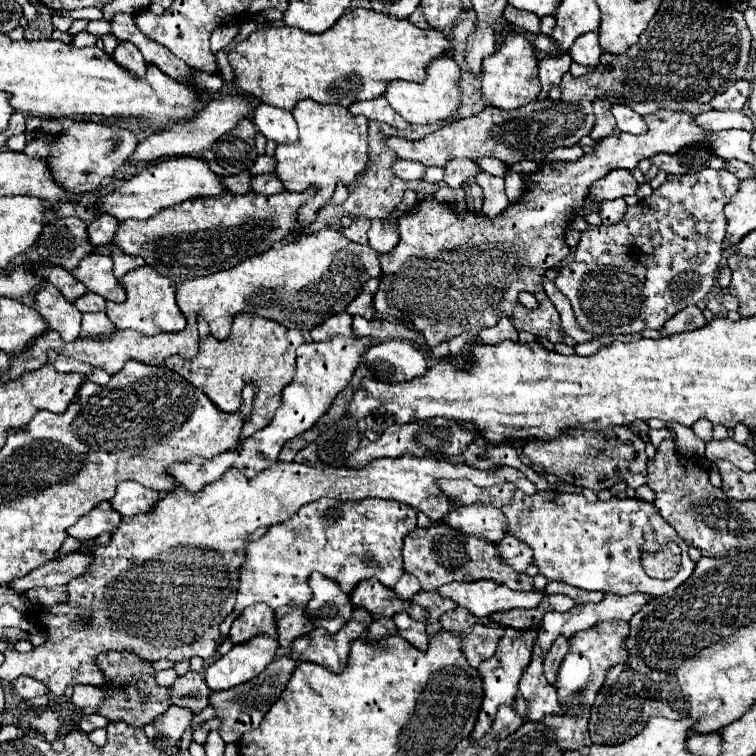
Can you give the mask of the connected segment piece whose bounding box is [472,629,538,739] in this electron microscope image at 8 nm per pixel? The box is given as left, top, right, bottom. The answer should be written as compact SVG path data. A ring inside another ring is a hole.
M506 629L506 635L502 637L502 641L498 645L496 655L486 659L484 663L480 663L478 671L480 671L482 681L484 681L484 703L482 703L482 709L480 709L480 715L478 715L478 723L472 731L472 737L480 739L490 729L492 719L494 719L500 703L502 705L514 703L514 697L518 693L518 681L524 673L524 667L528 667L528 663L530 663L530 653L532 653L536 635L538 635L536 629L526 629L524 633L520 633L520 629Z

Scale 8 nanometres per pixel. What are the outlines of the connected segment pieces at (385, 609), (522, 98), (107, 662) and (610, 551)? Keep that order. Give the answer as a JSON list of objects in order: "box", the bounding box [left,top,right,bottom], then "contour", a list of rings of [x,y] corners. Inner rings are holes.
[{"box":[350,579,426,621],"contour":[[[376,579],[360,581],[360,585],[356,585],[356,589],[350,593],[350,601],[356,609],[358,607],[366,609],[374,619],[380,619],[382,615],[390,619],[394,613],[406,611],[412,619],[426,621],[426,613],[424,609],[420,609],[420,605],[414,605],[410,601],[400,601],[392,589],[384,587]]]},{"box":[482,33,540,109],"contour":[[[516,33],[506,35],[502,45],[484,59],[482,69],[482,99],[486,105],[498,107],[498,109],[518,109],[530,101],[536,101],[540,93],[540,79],[538,79],[538,55],[532,47],[532,43]]]},{"box":[96,649,170,727],"contour":[[[132,649],[122,651],[106,651],[96,657],[98,669],[104,673],[106,683],[106,699],[98,705],[96,713],[106,717],[108,721],[124,721],[130,727],[144,727],[150,721],[154,721],[158,715],[162,715],[170,705],[170,687],[160,687],[156,683],[156,671],[150,661],[144,661],[142,657],[136,657]]]},{"box":[440,479,694,597],"contour":[[[444,479],[440,487],[456,507],[488,503],[500,509],[508,519],[508,533],[532,547],[534,563],[538,563],[540,573],[544,573],[548,581],[562,581],[586,591],[616,595],[648,593],[658,597],[680,587],[694,571],[694,561],[688,557],[688,545],[648,501],[614,497],[610,501],[588,503],[584,495],[562,491],[542,491],[528,497],[512,483],[482,489],[468,479]],[[670,539],[682,547],[682,569],[668,581],[648,577],[640,565],[640,549],[654,551]]]}]

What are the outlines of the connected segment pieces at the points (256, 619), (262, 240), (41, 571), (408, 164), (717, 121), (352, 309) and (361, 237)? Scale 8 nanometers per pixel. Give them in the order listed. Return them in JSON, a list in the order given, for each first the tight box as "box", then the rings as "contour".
[{"box":[230,603,278,645],"contour":[[[256,603],[250,605],[234,623],[230,629],[230,641],[234,645],[250,641],[256,635],[270,635],[270,637],[278,637],[276,633],[276,621],[274,621],[274,611],[264,605],[264,603]]]},{"box":[114,191,314,285],"contour":[[[282,191],[276,195],[238,195],[238,193],[224,193],[224,197],[194,197],[192,201],[182,201],[180,205],[172,205],[168,209],[162,209],[156,213],[156,217],[150,217],[146,221],[136,221],[128,219],[122,221],[116,229],[114,241],[120,245],[126,253],[130,255],[140,255],[144,257],[146,265],[154,267],[160,275],[172,279],[176,285],[202,277],[202,275],[212,275],[224,269],[230,269],[248,257],[260,255],[270,249],[270,245],[280,243],[286,239],[286,233],[296,225],[296,213],[298,207],[312,195],[314,191],[304,191],[304,193],[290,193]]]},{"box":[10,551,92,593],"contour":[[[80,551],[80,553],[70,553],[60,559],[54,559],[46,565],[40,565],[38,569],[30,571],[22,579],[10,581],[12,589],[18,593],[24,593],[28,589],[36,587],[54,587],[54,585],[66,585],[68,581],[80,577],[86,573],[88,565],[92,565],[92,551]]]},{"box":[394,159,426,181],"contour":[[[404,159],[394,161],[394,173],[400,175],[402,179],[408,179],[408,181],[422,179],[424,171],[426,171],[426,167],[422,163],[416,163],[416,161],[404,161]]]},{"box":[696,111,754,131],"contour":[[[710,111],[696,115],[696,123],[702,129],[722,131],[722,129],[746,129],[754,131],[752,119],[744,111]]]},{"box":[346,279,380,319],"contour":[[[380,279],[368,281],[368,283],[364,285],[364,289],[360,291],[360,295],[348,305],[346,313],[352,315],[352,317],[354,317],[354,315],[360,315],[360,317],[364,317],[364,319],[372,319],[374,313],[376,313],[376,309],[372,309],[372,301],[374,301],[374,295],[376,295],[376,291],[378,291],[378,285],[380,285]]]},{"box":[340,217,370,243],"contour":[[[358,217],[358,219],[354,219],[352,221],[352,225],[350,227],[346,227],[346,229],[340,229],[340,233],[346,237],[346,239],[350,239],[350,241],[354,241],[354,243],[368,243],[368,229],[370,229],[370,219],[364,219],[364,217]]]}]

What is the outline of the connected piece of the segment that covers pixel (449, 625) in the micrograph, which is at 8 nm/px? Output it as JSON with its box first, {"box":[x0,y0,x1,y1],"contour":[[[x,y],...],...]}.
{"box":[440,607,474,633],"contour":[[[456,607],[448,613],[444,613],[440,617],[440,623],[444,629],[450,629],[450,631],[456,631],[456,633],[468,633],[474,625],[474,617],[464,609],[464,607]]]}

